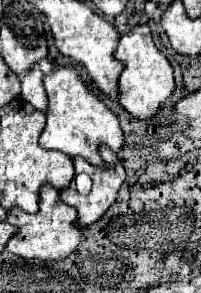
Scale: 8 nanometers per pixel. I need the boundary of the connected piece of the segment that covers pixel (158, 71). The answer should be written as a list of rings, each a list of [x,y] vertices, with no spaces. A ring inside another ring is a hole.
[[[137,26],[131,34],[121,36],[115,56],[117,56],[117,60],[121,60],[125,64],[125,70],[119,78],[119,104],[133,118],[151,122],[151,124],[159,124],[153,120],[157,118],[159,110],[165,106],[167,98],[171,98],[171,94],[175,90],[175,78],[173,78],[173,68],[171,68],[169,60],[153,44],[149,26]]]

